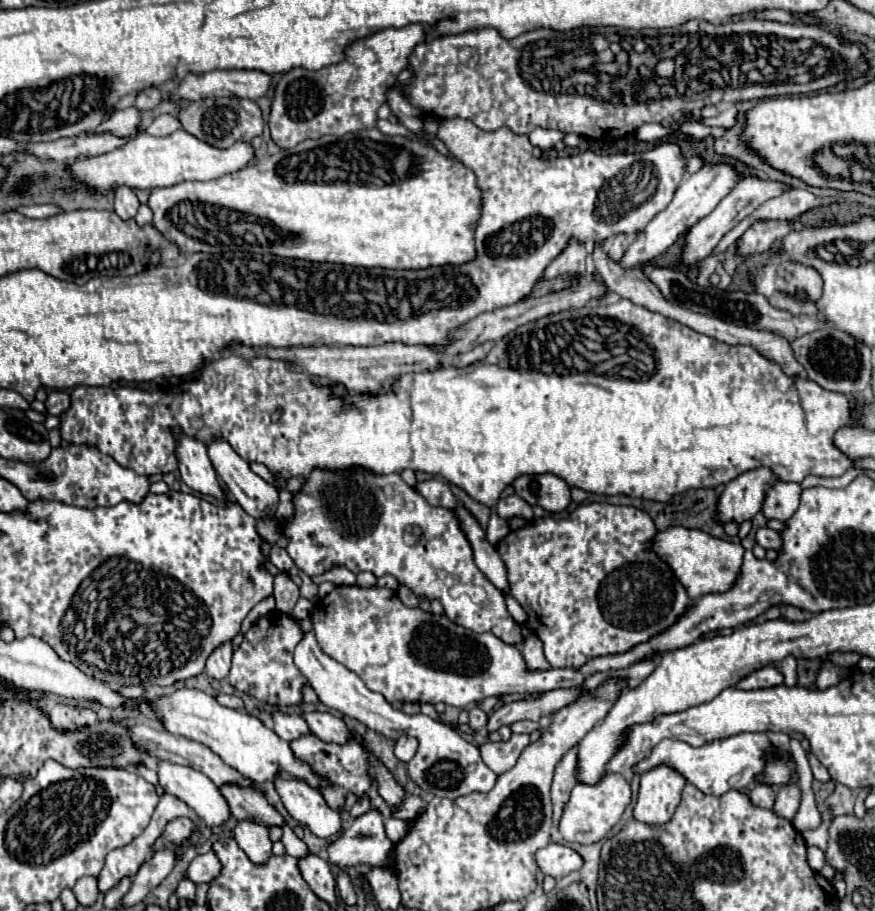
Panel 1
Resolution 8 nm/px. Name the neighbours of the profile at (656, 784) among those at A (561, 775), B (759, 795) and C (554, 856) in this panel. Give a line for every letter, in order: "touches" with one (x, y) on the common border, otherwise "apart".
A: apart
B: apart
C: apart

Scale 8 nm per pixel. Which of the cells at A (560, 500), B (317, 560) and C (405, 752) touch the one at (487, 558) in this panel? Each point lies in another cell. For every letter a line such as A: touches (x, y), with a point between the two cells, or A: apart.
A: apart
B: touches (473, 555)
C: apart

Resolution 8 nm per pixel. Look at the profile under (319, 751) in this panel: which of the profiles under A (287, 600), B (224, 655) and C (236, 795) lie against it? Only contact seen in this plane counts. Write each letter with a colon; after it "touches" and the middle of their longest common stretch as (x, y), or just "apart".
A: apart
B: apart
C: apart

